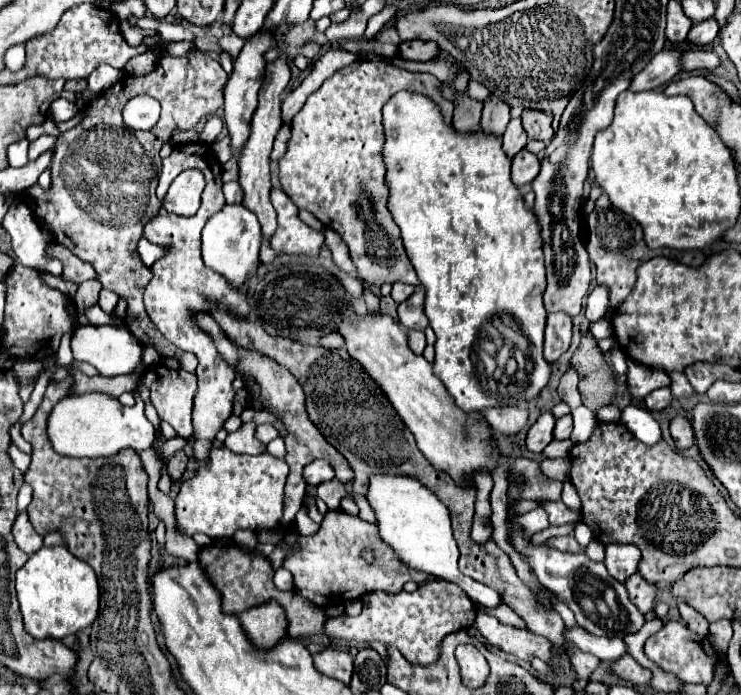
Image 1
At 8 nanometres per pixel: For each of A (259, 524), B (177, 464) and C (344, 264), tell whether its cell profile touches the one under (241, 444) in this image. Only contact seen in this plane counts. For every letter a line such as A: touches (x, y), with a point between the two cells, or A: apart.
A: touches (241, 453)
B: apart
C: apart

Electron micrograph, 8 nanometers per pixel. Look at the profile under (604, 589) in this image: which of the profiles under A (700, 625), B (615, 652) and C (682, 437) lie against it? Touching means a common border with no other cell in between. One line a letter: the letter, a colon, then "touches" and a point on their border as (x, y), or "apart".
A: apart
B: touches (597, 635)
C: apart

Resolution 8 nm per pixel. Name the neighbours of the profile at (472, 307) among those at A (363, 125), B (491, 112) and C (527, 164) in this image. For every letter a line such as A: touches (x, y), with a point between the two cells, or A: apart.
A: touches (387, 169)
B: touches (489, 134)
C: touches (510, 177)

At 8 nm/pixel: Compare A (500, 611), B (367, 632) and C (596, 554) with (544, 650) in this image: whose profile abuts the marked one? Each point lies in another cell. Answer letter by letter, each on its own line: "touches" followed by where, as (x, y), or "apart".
A: touches (500, 620)
B: touches (474, 618)
C: apart

